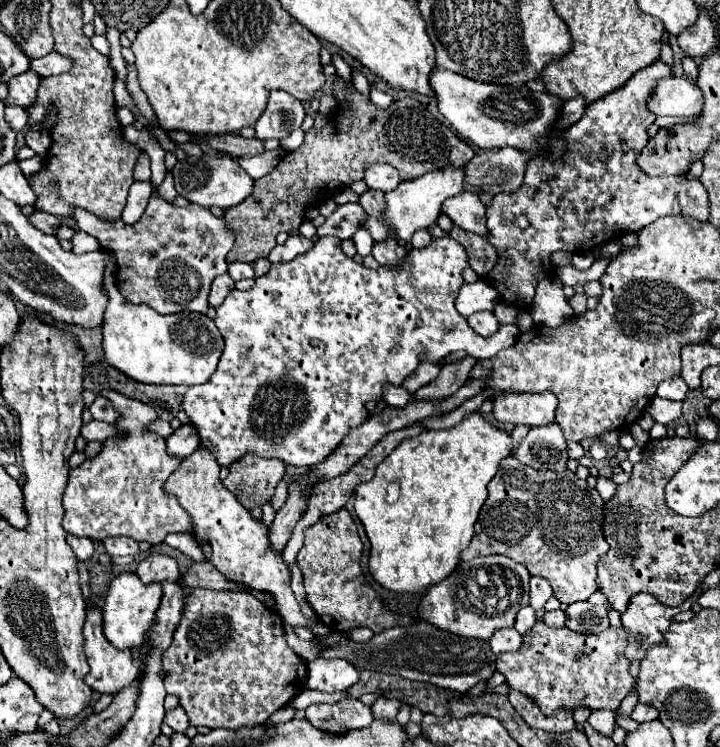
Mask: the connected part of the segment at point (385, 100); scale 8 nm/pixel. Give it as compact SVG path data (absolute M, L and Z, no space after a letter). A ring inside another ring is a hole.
M371 85L371 91L369 91L369 97L371 97L371 101L373 101L377 107L383 107L383 109L393 103L393 97L391 97L389 93L385 93L385 91L381 91L381 89L373 87L373 85Z

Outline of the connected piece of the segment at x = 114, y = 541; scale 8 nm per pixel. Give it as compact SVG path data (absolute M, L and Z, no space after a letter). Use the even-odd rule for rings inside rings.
M105 537L103 547L107 555L137 555L139 543L133 537Z

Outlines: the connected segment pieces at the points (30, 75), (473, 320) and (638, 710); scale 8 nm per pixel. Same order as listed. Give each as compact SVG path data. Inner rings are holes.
M33 71L21 73L19 77L11 77L9 97L5 99L5 105L29 107L37 99L37 89L39 89L39 75Z
M477 311L467 319L467 323L481 337L491 337L493 333L499 331L499 321L495 319L493 311Z
M637 703L635 709L633 709L633 713L631 713L631 719L637 721L637 723L647 723L647 721L653 721L657 717L659 717L659 711L651 709L651 707L643 705L643 703Z

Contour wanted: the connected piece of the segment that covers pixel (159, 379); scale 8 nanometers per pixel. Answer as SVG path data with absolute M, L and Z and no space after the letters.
M103 251L106 267L104 287L109 295L109 303L103 315L103 357L107 365L121 371L129 379L147 385L199 385L209 381L215 373L217 361L223 353L223 337L207 315L201 313L175 313L159 315L149 305L131 305L121 297L115 275L115 256Z

